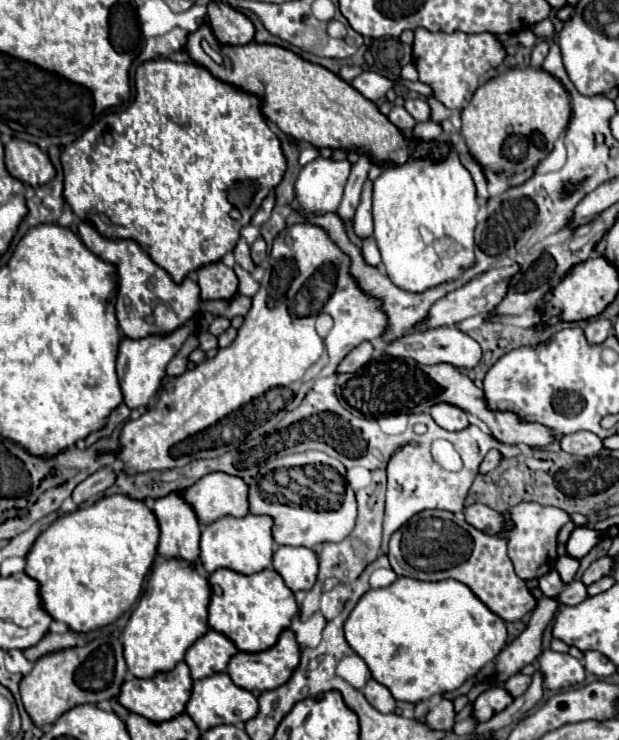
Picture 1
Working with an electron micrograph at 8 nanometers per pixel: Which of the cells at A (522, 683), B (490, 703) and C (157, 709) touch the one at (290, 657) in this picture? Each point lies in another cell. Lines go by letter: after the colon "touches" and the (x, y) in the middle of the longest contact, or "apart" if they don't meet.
A: apart
B: apart
C: apart

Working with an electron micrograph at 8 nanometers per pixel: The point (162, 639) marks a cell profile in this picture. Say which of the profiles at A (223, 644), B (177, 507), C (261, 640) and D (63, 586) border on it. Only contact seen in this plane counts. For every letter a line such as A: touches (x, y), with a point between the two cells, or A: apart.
A: touches (193, 643)
B: touches (182, 559)
C: touches (209, 601)
D: touches (143, 585)

